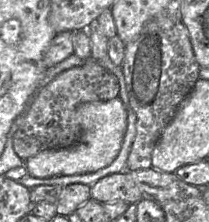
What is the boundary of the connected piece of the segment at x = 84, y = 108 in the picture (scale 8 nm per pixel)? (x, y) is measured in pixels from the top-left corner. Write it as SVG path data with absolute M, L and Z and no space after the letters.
M121 99L82 103L76 109L76 119L80 127L79 141L69 148L44 150L25 160L30 176L53 178L88 174L107 167L116 159L127 129L127 112Z

